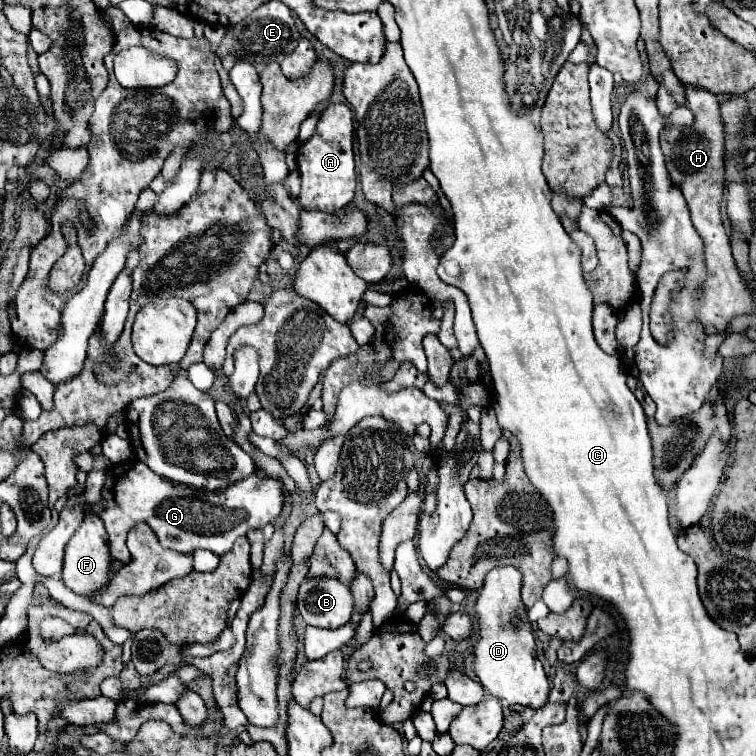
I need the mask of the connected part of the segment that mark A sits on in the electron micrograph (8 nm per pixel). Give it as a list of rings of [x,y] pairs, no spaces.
[[[330,104],[322,112],[314,136],[300,144],[296,152],[298,170],[302,176],[302,192],[298,202],[304,210],[320,210],[320,212],[334,214],[352,202],[356,190],[352,130],[354,128],[352,128],[350,108],[346,104]]]

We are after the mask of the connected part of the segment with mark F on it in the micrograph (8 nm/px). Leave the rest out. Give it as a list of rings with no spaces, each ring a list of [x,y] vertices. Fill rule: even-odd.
[[[88,510],[84,516],[84,522],[80,524],[80,528],[76,530],[76,534],[70,538],[70,542],[66,546],[62,580],[72,592],[76,592],[80,596],[94,594],[96,590],[106,586],[106,582],[110,578],[110,560],[112,558],[110,558],[110,548],[108,548],[108,534],[102,524],[102,518],[96,512]]]

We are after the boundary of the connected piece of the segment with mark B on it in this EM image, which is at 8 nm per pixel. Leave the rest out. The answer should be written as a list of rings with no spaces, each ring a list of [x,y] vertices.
[[[330,578],[304,580],[298,594],[298,612],[306,624],[318,628],[340,628],[352,618],[352,592]]]

